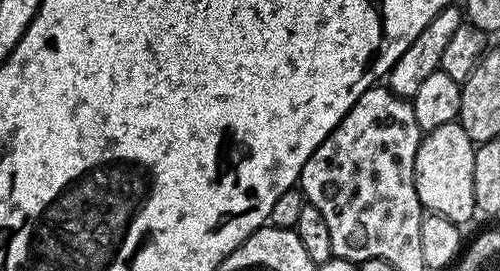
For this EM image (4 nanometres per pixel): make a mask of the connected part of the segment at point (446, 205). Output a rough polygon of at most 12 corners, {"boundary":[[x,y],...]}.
{"boundary":[[459,121],[423,133],[423,211],[466,224],[476,143]]}

